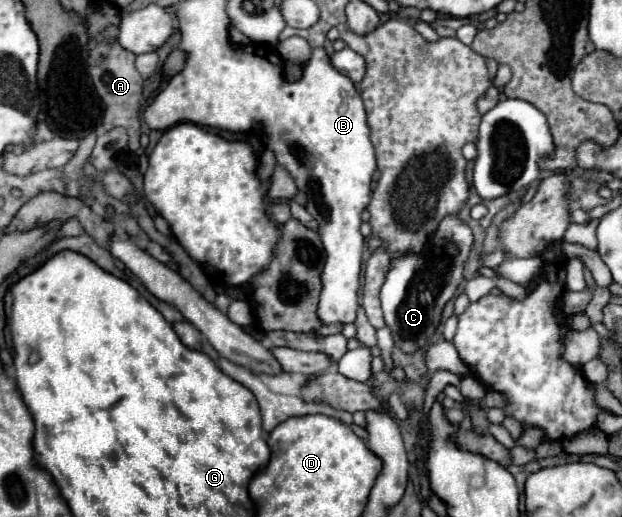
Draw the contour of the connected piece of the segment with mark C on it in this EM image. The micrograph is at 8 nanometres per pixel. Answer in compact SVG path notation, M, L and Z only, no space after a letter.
M457 215L443 217L437 229L429 235L419 253L399 253L391 257L385 283L381 287L381 309L385 325L391 329L393 343L403 353L413 353L417 349L425 351L431 345L443 307L449 299L457 295L457 287L463 283L463 267L467 263L473 245L471 227Z

